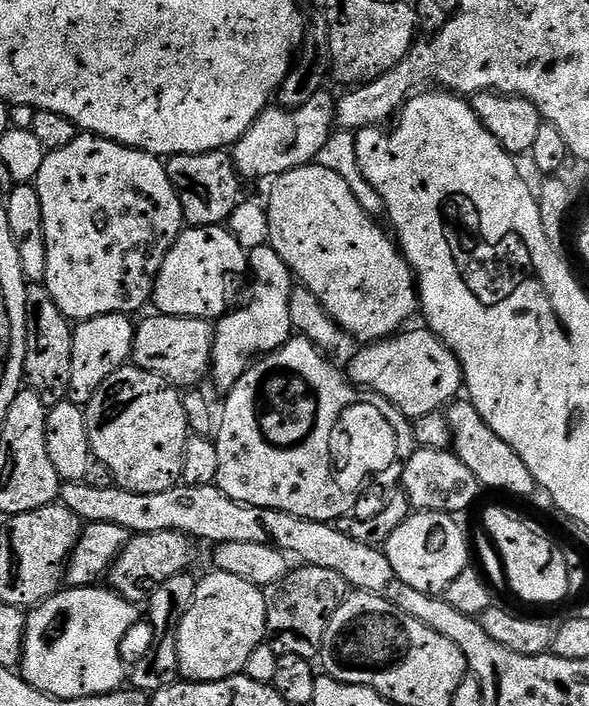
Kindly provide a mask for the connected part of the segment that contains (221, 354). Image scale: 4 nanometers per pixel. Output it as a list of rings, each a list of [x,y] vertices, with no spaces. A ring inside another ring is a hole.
[[[264,244],[258,246],[257,249],[248,252],[248,266],[250,269],[250,281],[252,280],[252,297],[250,297],[240,309],[237,307],[235,310],[229,310],[225,312],[223,316],[219,317],[219,319],[215,321],[214,331],[212,333],[212,366],[210,369],[210,380],[213,380],[213,382],[216,383],[216,388],[221,394],[227,394],[236,387],[236,384],[242,378],[242,374],[247,372],[250,365],[253,363],[254,358],[260,358],[265,354],[277,352],[280,347],[282,347],[287,340],[291,340],[294,335],[294,329],[290,322],[290,296],[294,287],[294,277],[291,270],[286,266],[286,262],[282,262],[282,258],[271,248],[271,246]]]

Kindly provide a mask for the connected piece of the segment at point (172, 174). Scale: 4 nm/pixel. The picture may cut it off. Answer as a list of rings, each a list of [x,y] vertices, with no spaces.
[[[194,150],[190,154],[167,157],[168,177],[180,199],[185,225],[194,228],[214,228],[227,225],[242,201],[242,177],[236,171],[231,155],[224,150]]]

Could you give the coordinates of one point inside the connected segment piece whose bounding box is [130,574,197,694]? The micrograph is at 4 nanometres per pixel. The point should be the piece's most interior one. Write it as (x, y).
(158, 669)

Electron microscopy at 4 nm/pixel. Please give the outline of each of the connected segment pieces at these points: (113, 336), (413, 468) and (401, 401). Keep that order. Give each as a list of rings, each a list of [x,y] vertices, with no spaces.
[[[106,314],[98,318],[81,320],[72,329],[72,389],[68,399],[74,404],[87,406],[94,398],[98,386],[110,378],[119,368],[129,363],[132,354],[132,343],[136,333],[133,321],[124,314]]]
[[[423,446],[413,451],[409,460],[404,461],[402,473],[404,479],[403,495],[408,497],[408,503],[417,512],[447,512],[461,514],[482,493],[482,485],[474,474],[470,474],[470,466],[458,459],[455,451],[430,450]]]
[[[419,327],[413,332],[401,331],[386,340],[365,343],[361,347],[364,349],[354,353],[352,361],[349,362],[348,368],[346,367],[346,375],[350,384],[371,390],[374,394],[386,398],[412,422],[423,416],[447,409],[461,395],[464,388],[464,371],[456,355],[434,333],[429,332],[427,327]]]

